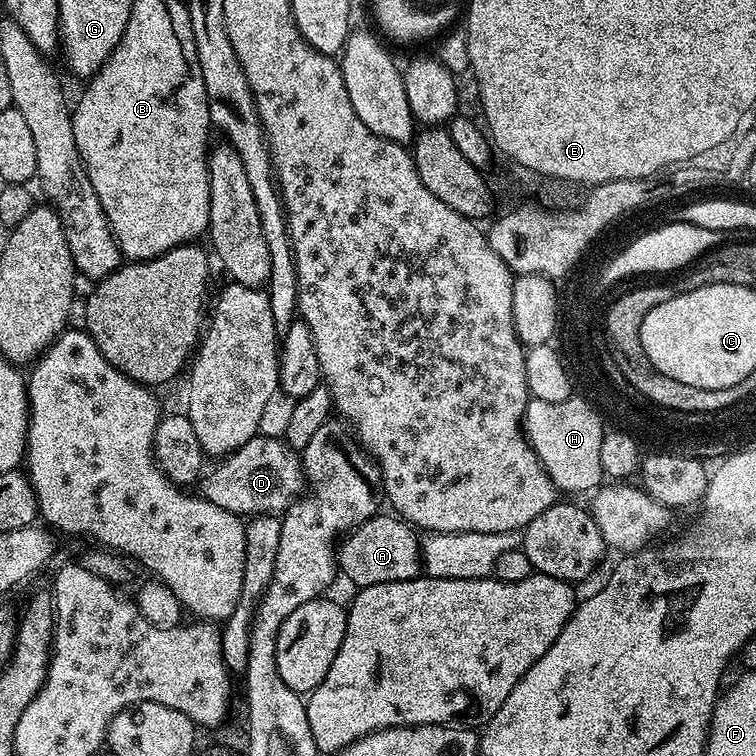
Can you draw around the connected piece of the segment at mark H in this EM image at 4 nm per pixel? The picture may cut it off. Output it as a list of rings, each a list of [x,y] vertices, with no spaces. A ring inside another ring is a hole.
[[[567,396],[562,402],[529,399],[524,411],[523,426],[529,446],[561,493],[592,494],[605,483],[606,477],[602,470],[602,438],[606,426],[598,422],[598,414],[588,411],[579,402],[579,396]]]

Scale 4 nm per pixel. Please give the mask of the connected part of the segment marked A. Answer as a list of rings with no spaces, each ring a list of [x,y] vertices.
[[[377,514],[365,524],[353,528],[339,541],[338,568],[357,589],[374,586],[382,582],[412,580],[421,575],[421,541],[409,525],[395,515]]]

